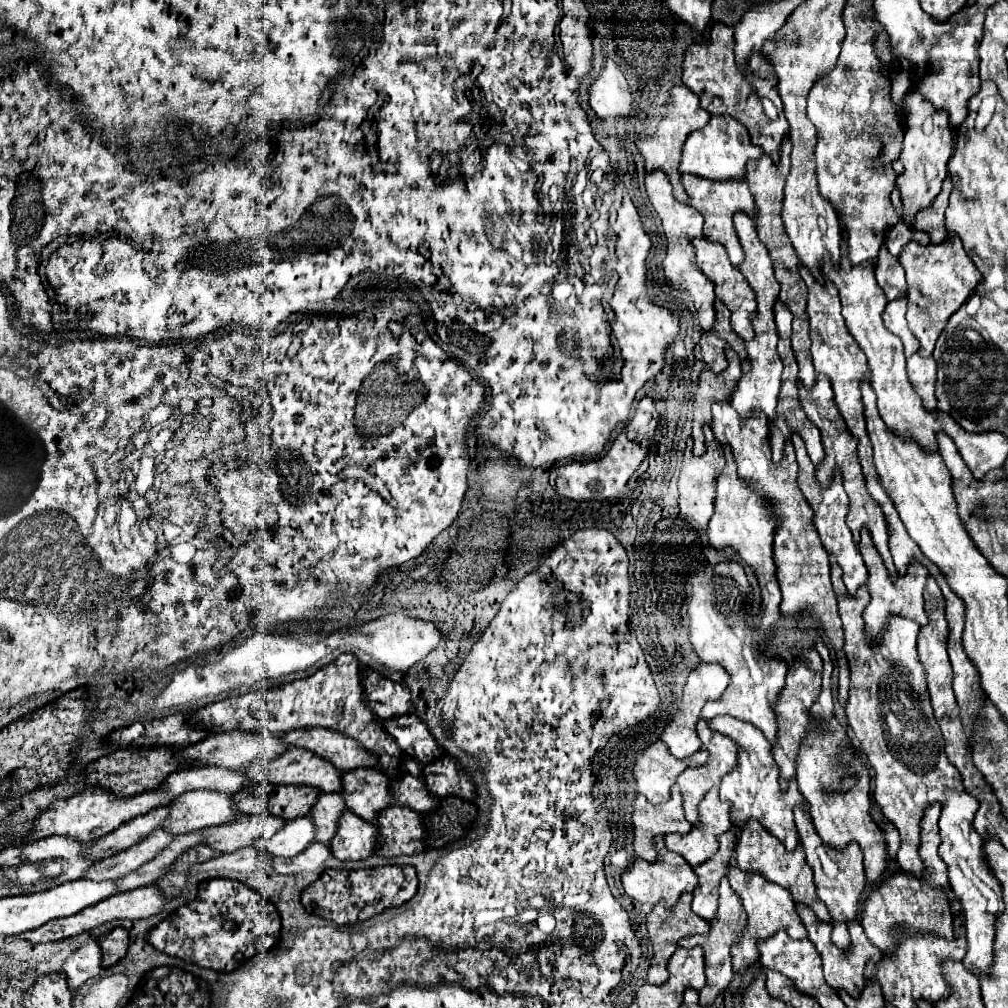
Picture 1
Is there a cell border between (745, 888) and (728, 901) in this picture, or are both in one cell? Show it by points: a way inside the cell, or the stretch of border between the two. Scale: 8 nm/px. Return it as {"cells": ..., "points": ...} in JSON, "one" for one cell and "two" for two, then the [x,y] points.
{"cells":"two","points":[[726,877],[729,880],[731,889],[739,896],[742,910],[746,913],[746,923],[745,926],[742,926],[740,939]]}

